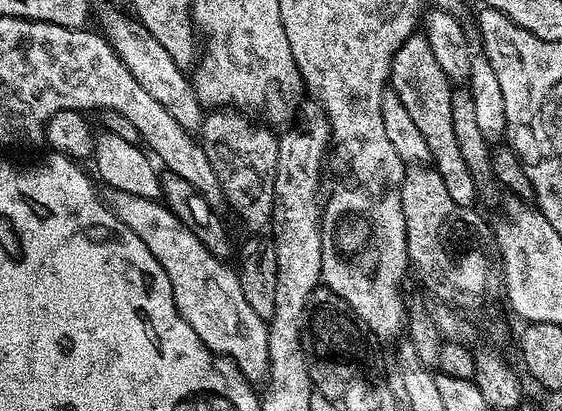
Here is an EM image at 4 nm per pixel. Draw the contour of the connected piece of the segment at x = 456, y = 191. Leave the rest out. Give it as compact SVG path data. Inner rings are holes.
M416 33L403 43L395 54L389 83L394 94L405 105L409 117L413 117L417 129L421 129L421 137L425 137L425 143L429 145L434 170L441 173L449 189L449 197L453 197L453 201L462 207L475 207L477 192L473 185L473 173L469 173L469 165L465 165L461 145L457 143L457 132L453 129L453 81L437 63L426 35Z

